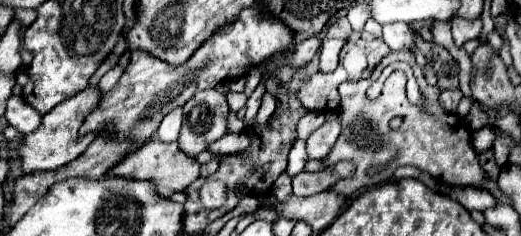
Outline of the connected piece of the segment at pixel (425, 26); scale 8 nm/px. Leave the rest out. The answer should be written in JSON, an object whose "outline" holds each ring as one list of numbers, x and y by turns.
{"outline":[[427,20,427,22,413,22,411,28,425,40,425,42,431,42,433,40,433,34,431,34,431,28,433,28,433,22,435,20]]}

